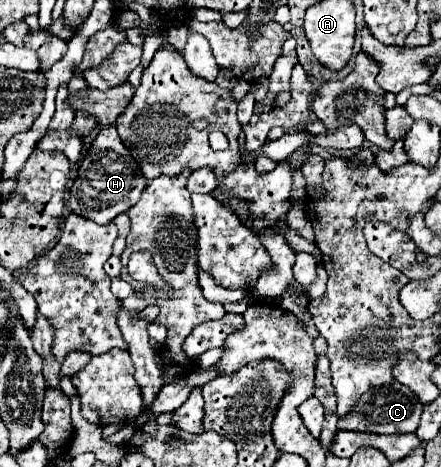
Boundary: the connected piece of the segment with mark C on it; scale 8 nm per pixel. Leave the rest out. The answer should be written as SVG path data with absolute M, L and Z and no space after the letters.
M393 381L389 385L383 387L371 387L371 391L363 393L359 397L359 403L355 407L355 411L351 411L351 415L343 421L339 421L339 429L347 429L347 431L367 431L367 433L383 433L383 435L391 435L391 433L415 433L421 413L423 413L425 405L419 401L417 395L413 395L409 391L409 387L401 385L399 381Z

